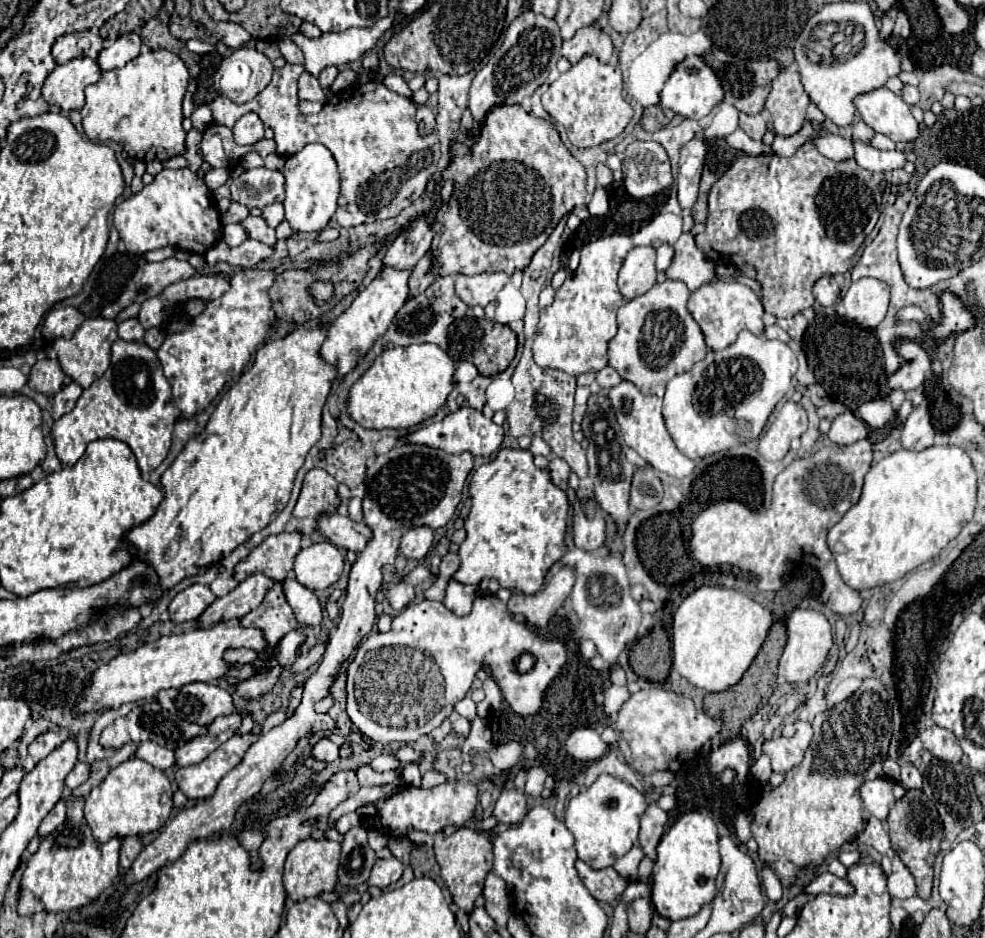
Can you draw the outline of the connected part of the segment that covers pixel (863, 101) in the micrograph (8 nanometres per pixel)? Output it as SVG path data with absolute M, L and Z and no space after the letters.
M879 87L879 91L869 91L867 95L857 95L855 109L871 129L893 141L905 143L919 137L919 125L915 123L909 105L887 87Z

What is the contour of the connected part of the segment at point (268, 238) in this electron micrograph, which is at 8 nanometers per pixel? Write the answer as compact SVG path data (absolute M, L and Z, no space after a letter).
M247 215L243 221L241 221L245 233L249 239L257 239L265 245L275 245L277 239L275 239L275 229L271 229L263 217L253 217L253 215Z

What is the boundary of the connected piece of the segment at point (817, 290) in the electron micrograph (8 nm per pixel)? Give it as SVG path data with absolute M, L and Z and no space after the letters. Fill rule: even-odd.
M821 277L813 287L813 295L823 307L835 305L839 299L839 293L841 293L841 287L835 281L835 277Z

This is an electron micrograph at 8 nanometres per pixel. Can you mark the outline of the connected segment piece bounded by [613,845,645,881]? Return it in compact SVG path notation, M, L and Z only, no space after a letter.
M633 845L627 855L623 855L621 859L615 861L613 869L615 869L619 875L623 875L625 879L633 881L633 879L637 879L637 867L639 867L639 863L641 863L643 857L645 857L643 849L641 849L639 845Z

